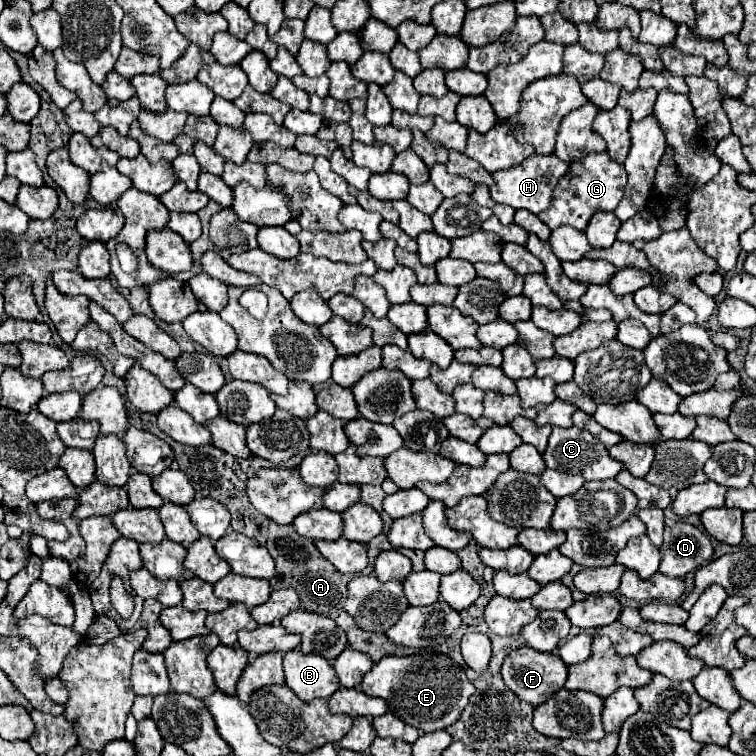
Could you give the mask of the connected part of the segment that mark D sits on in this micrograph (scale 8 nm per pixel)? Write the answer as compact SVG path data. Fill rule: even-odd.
M676 522L674 526L666 528L660 554L660 572L684 578L688 572L698 570L712 560L712 544L696 526L688 522Z

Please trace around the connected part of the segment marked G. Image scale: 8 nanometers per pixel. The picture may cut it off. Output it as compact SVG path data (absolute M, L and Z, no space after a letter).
M606 152L588 154L586 158L570 164L568 172L558 180L558 186L554 188L550 208L540 212L538 218L552 230L558 226L572 226L572 228L584 230L596 210L606 210L606 212L616 210L624 192L626 192L624 166L612 160Z

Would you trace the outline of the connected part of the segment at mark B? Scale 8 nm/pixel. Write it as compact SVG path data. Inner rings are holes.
M290 650L284 656L284 674L286 684L304 702L314 698L330 698L336 688L340 688L332 664L320 654L302 654L300 650Z

